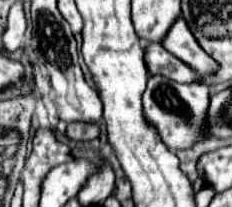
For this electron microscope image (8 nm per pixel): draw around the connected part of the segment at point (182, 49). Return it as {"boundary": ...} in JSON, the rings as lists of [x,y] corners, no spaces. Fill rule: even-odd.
{"boundary":[[[182,17],[176,19],[176,23],[168,29],[168,35],[164,35],[162,45],[176,55],[178,59],[182,59],[186,65],[190,65],[194,71],[212,71],[214,63],[212,59],[202,51],[202,47],[196,43],[194,35],[190,33],[186,21]]]}

